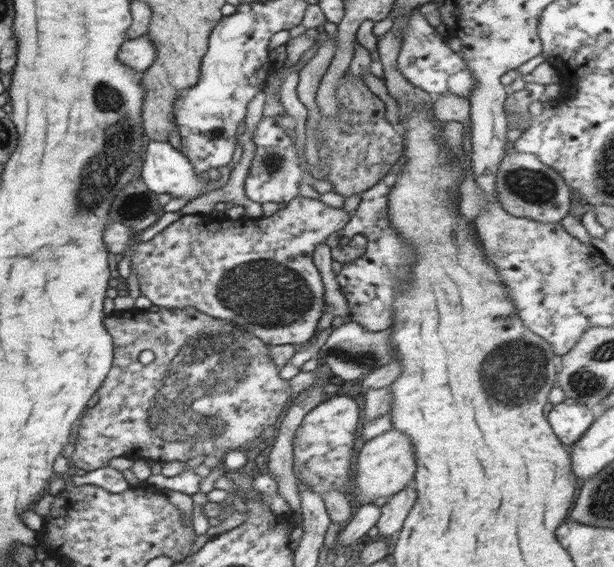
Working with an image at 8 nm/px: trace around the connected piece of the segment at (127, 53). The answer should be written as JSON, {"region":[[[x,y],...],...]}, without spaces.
{"region":[[[144,34],[143,36],[135,36],[133,39],[127,39],[117,52],[119,63],[123,63],[137,73],[150,68],[157,58],[157,51],[148,36],[149,34]]]}

